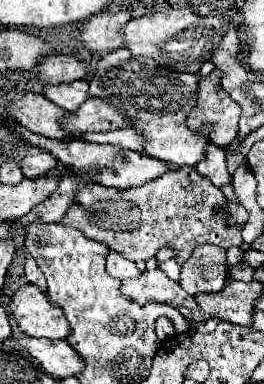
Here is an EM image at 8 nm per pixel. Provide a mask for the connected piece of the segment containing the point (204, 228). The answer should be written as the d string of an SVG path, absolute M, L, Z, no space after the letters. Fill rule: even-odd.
M181 166L177 170L169 170L143 186L119 190L107 186L85 186L81 190L81 198L77 198L77 206L69 210L69 214L61 220L77 230L81 230L87 238L105 242L111 250L119 252L123 258L131 262L147 262L161 250L163 246L175 252L173 260L183 266L185 258L201 244L215 244L221 248L241 246L241 224L229 224L227 200L223 192L203 178L193 166Z

